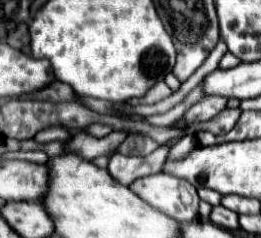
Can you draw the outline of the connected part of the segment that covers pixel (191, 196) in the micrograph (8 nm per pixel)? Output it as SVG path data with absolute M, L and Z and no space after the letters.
M173 174L143 176L129 184L129 188L155 210L175 218L177 222L191 222L199 214L197 188Z

